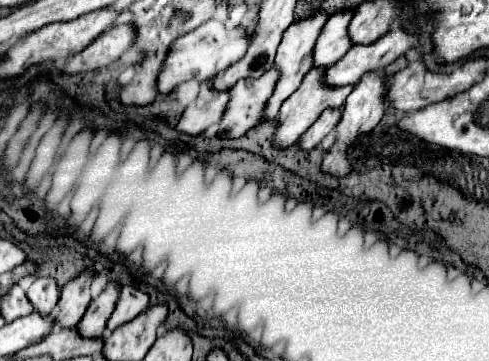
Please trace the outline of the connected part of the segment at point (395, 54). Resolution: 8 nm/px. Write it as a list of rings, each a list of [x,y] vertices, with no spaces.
[[[405,28],[391,30],[385,36],[381,36],[381,40],[375,40],[367,46],[355,44],[347,52],[347,56],[343,56],[337,64],[333,64],[327,70],[327,84],[331,86],[357,84],[365,72],[389,66],[415,46],[419,46],[419,36],[409,34]]]

